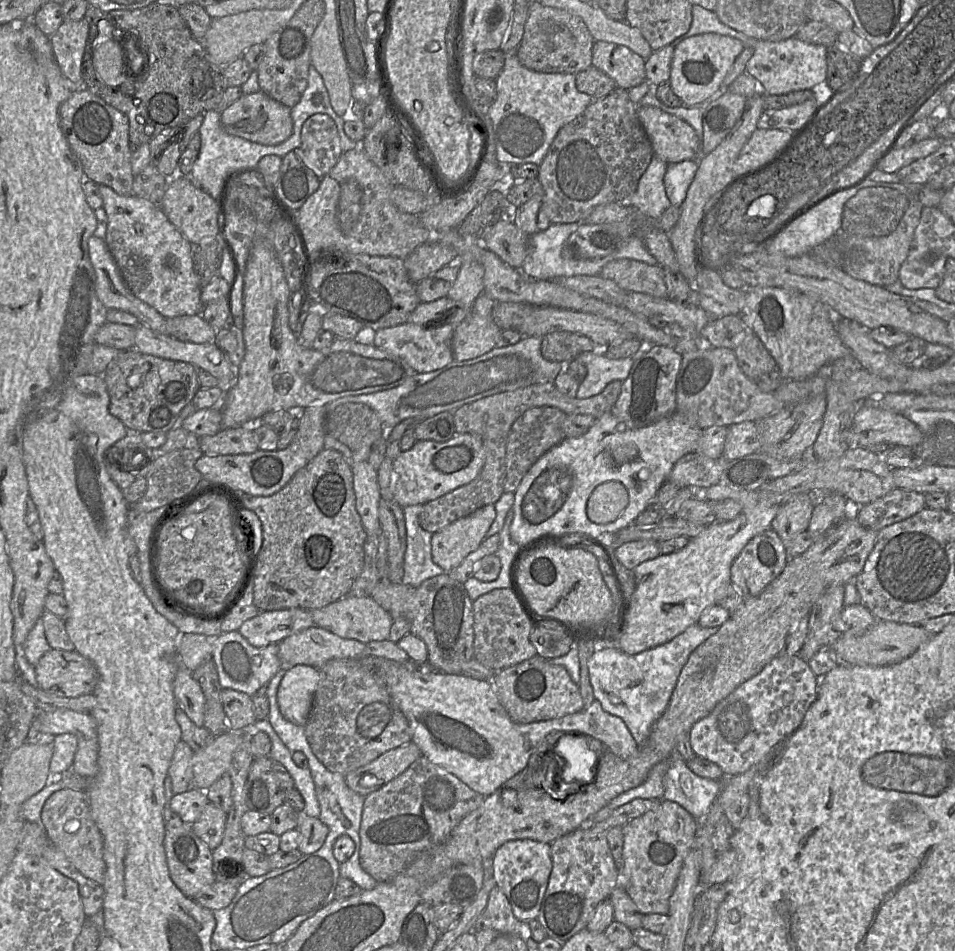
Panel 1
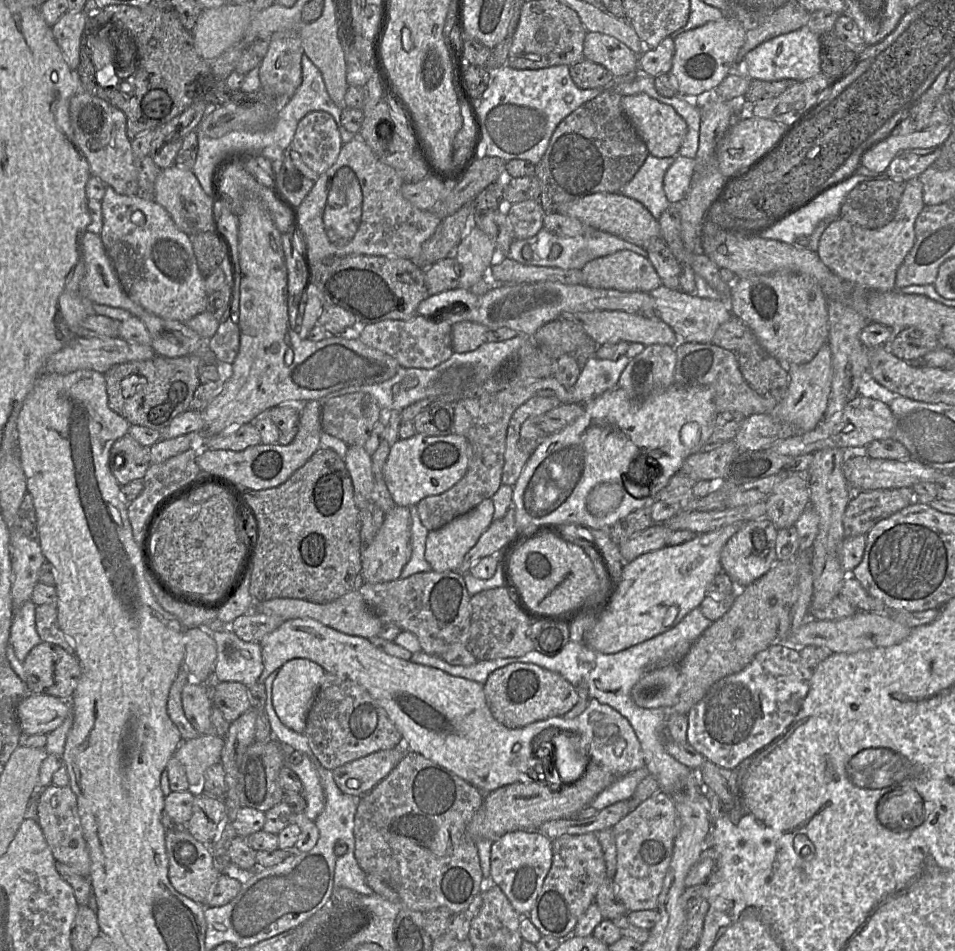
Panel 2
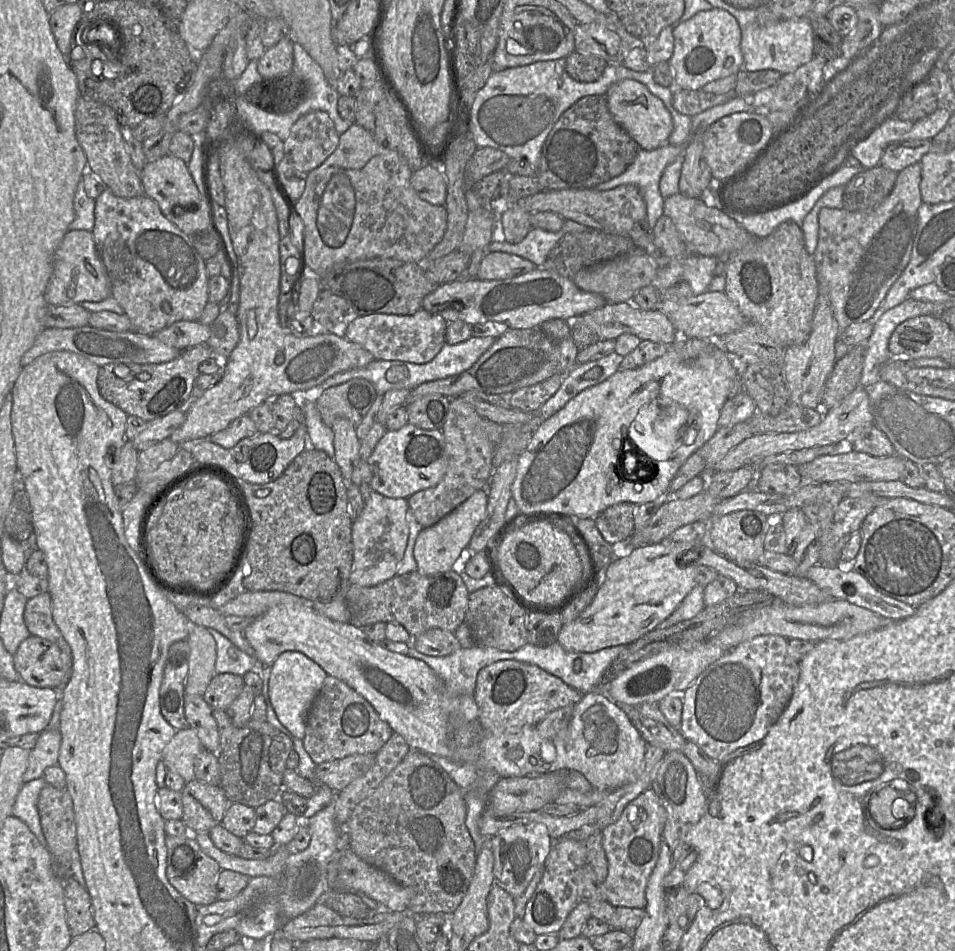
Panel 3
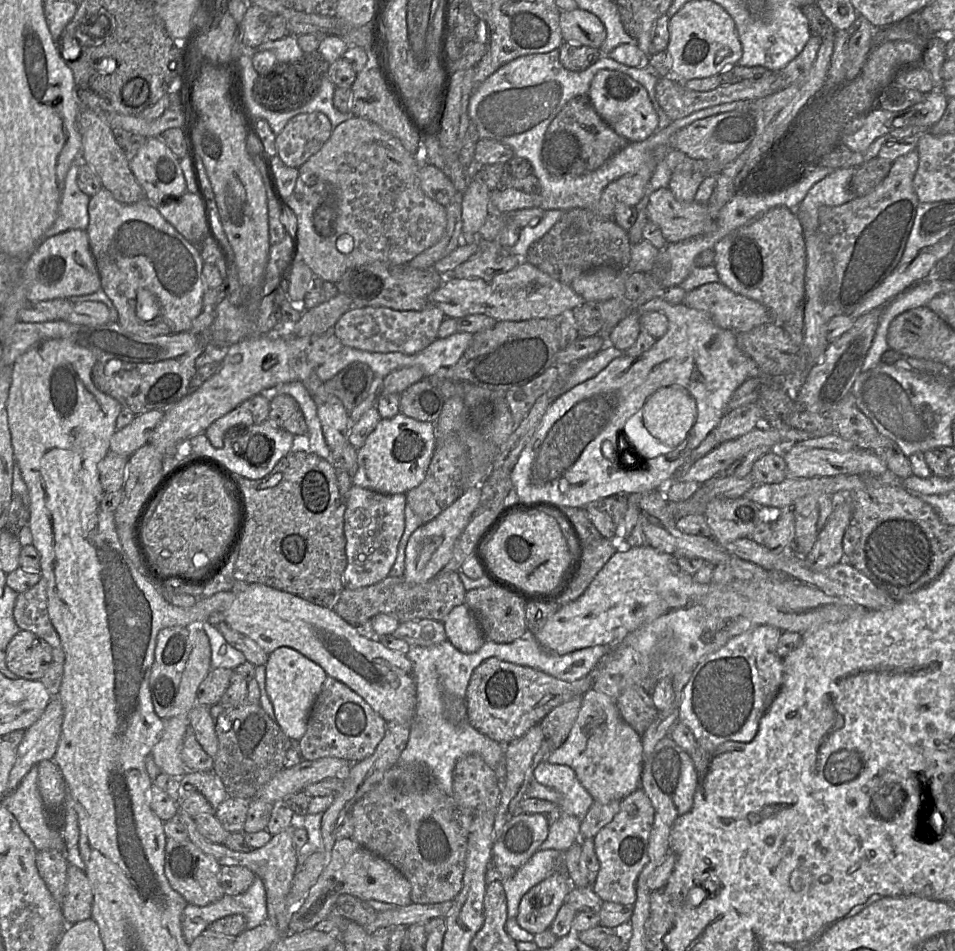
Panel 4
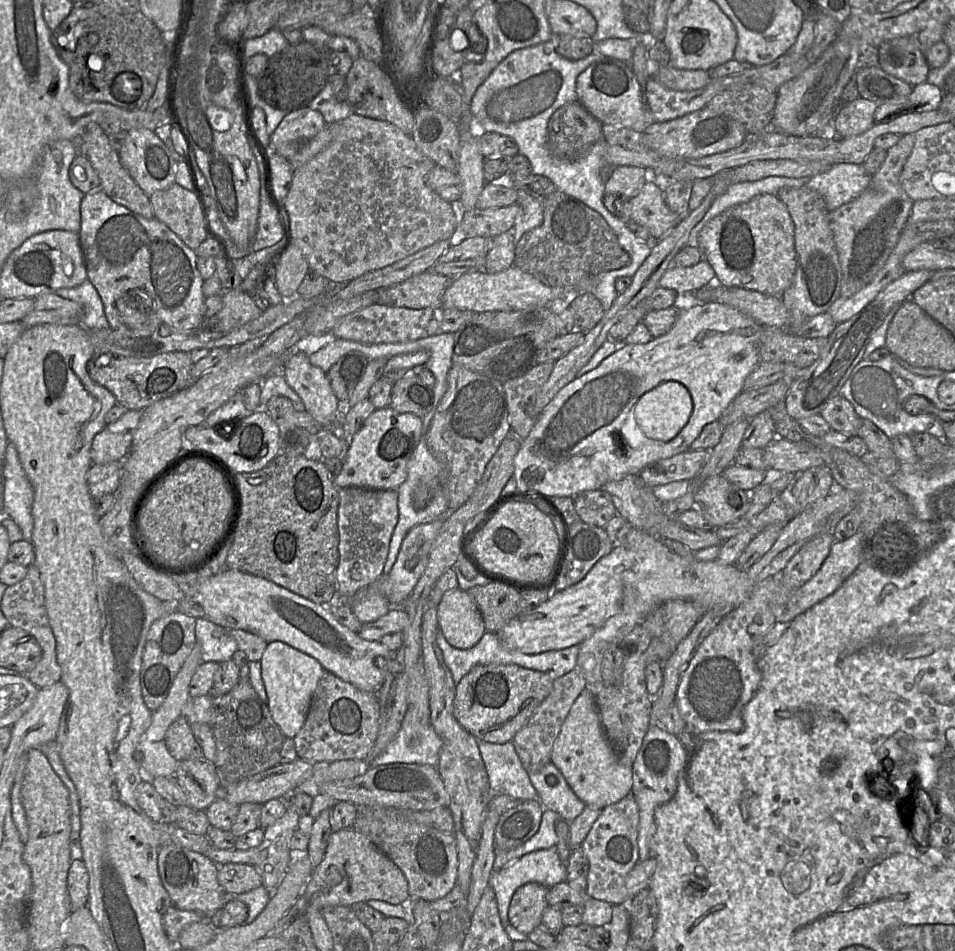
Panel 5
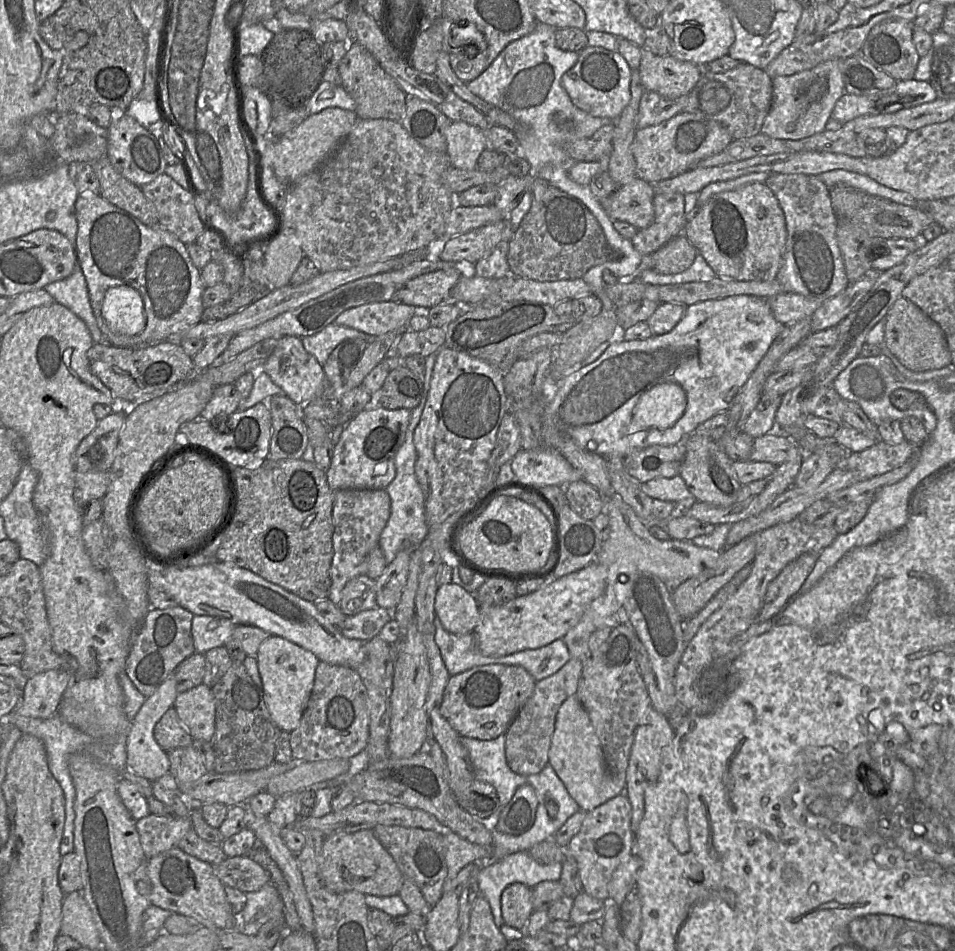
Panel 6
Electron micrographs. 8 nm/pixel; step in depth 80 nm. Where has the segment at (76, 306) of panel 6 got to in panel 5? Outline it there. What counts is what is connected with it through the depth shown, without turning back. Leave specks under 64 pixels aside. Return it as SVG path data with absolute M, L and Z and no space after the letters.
M87 279L74 288L59 288L54 294L79 303L84 311L81 325L85 329L109 328L108 320L104 313L102 300L93 286Z

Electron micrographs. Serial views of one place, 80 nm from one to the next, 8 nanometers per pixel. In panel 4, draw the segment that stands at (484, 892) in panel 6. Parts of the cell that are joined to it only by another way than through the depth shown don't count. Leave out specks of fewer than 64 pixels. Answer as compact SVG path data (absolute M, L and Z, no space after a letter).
M539 850L511 878L502 881L507 898L507 920L516 918L524 894L547 878L561 862L562 852Z

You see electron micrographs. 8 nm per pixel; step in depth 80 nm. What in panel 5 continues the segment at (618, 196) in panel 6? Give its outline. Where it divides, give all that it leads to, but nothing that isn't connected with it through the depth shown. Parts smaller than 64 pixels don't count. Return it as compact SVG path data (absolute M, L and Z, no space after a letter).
M648 180L628 202L631 206L631 221L647 228L656 239L666 236L682 220L669 209L661 185L653 180Z

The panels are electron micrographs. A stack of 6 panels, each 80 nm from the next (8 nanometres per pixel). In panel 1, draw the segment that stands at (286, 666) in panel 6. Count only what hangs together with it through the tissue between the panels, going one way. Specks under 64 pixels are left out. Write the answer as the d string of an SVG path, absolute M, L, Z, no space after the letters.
M298 664L286 670L277 691L277 703L283 717L296 725L305 725L320 680L319 669Z

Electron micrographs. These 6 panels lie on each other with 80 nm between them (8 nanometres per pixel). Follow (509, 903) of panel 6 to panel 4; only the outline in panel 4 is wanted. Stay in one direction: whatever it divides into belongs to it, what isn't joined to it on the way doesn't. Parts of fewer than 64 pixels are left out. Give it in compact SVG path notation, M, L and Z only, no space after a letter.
M561 862L547 878L524 894L515 918L517 923L533 935L549 930L573 887L572 879Z

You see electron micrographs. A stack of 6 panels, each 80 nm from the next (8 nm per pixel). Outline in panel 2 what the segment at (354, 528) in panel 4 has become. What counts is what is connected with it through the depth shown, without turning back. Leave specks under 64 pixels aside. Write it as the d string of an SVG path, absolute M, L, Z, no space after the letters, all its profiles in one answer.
M395 505L384 515L372 542L361 551L359 583L375 584L397 580L411 555L409 508Z

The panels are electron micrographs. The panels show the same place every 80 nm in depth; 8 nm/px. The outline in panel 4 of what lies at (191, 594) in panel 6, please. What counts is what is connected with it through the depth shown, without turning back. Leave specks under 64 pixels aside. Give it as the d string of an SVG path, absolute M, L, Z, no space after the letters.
M236 581L230 591L236 596L223 613L231 629L255 641L267 655L283 646L298 651L359 694L385 722L410 727L416 708L416 684L413 665L405 654L386 648L379 639L361 636L332 609L288 592L242 581Z

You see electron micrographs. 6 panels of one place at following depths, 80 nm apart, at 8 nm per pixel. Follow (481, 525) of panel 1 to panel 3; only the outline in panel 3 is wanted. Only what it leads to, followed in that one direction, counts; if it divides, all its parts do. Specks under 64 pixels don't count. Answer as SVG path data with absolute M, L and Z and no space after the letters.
M478 490L436 524L419 532L413 549L417 572L434 575L453 568L462 552L468 547L475 530L485 519L487 500L485 490Z

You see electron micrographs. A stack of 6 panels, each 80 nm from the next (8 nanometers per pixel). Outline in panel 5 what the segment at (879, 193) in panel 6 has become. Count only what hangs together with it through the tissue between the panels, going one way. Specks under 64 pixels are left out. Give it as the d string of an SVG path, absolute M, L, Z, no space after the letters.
M837 164L809 179L807 187L818 193L829 212L859 197L871 184L872 176L862 164Z

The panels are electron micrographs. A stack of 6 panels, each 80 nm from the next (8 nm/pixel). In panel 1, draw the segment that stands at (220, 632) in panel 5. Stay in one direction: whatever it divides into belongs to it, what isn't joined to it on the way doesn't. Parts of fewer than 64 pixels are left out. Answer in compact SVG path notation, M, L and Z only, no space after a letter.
M237 630L207 637L213 646L212 660L215 663L222 688L237 690L253 696L260 688L267 685L281 669L276 645L255 647Z

